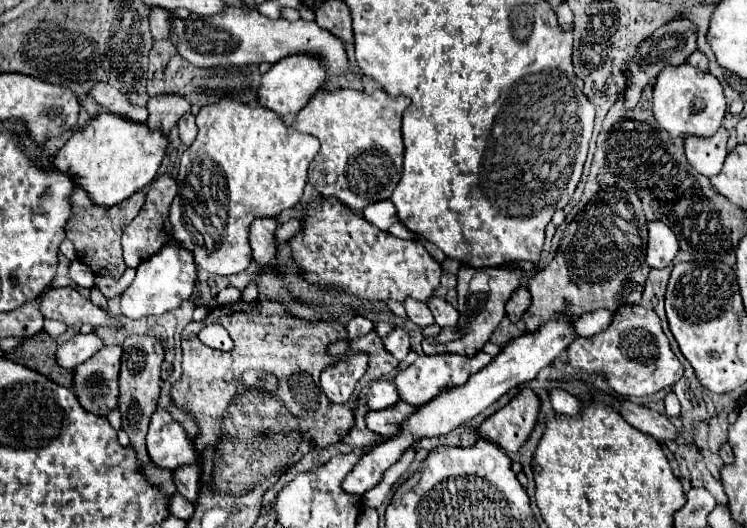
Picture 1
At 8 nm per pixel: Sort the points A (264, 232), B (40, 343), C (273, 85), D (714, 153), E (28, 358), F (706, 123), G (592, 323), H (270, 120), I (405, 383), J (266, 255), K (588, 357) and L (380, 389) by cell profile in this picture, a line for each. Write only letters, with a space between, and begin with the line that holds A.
A J
B E
C
D
F
G
H
I
K
L

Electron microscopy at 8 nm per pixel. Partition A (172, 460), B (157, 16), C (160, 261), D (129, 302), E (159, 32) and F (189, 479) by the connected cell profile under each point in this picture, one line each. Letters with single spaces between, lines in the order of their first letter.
A
B E
C D
F

